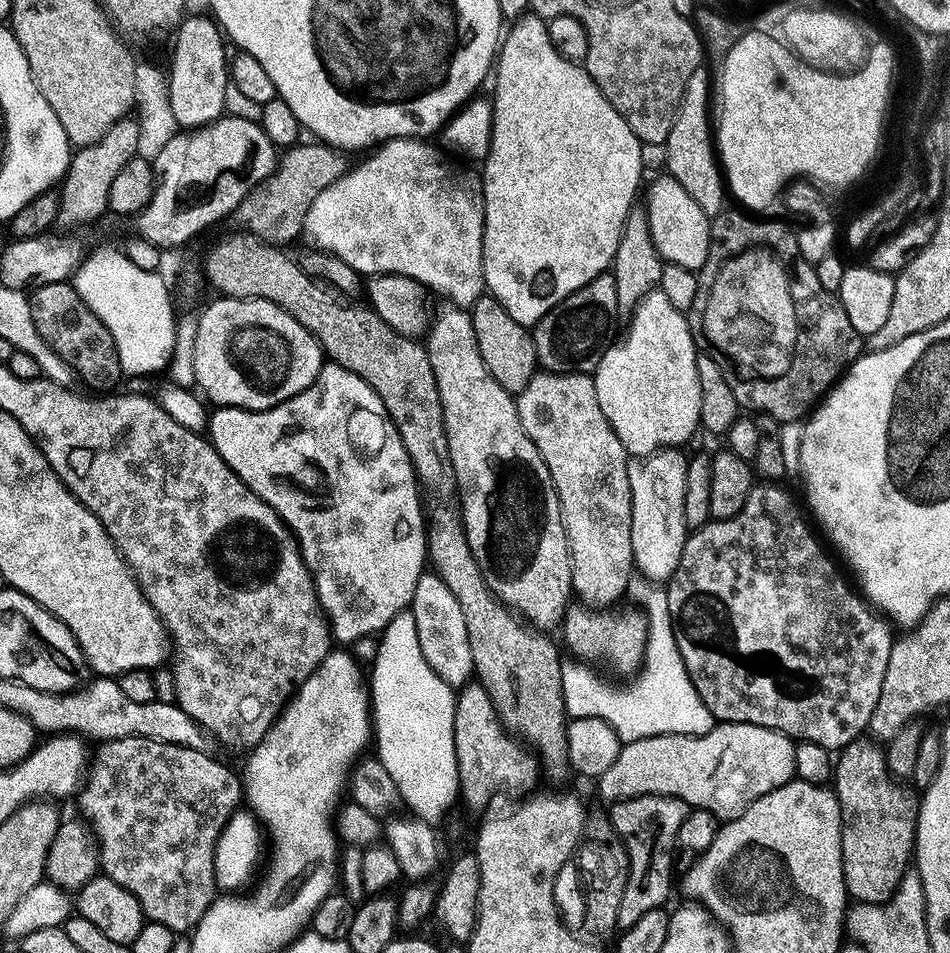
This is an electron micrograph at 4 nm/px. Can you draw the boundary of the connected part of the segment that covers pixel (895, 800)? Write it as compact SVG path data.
M875 739L850 742L835 757L834 791L840 807L844 889L855 903L884 904L910 870L920 806L917 793L906 787L888 772L885 749Z

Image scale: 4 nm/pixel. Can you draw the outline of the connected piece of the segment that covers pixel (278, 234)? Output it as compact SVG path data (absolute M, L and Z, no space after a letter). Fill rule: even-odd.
M301 142L287 149L279 157L279 164L273 173L258 187L258 195L260 194L260 229L258 229L258 235L260 240L266 244L288 246L286 244L290 243L295 236L299 237L306 218L306 210L310 210L310 202L314 202L314 198L318 198L318 194L322 194L322 190L326 190L326 186L338 182L350 167L349 157L341 149L323 142L311 143Z

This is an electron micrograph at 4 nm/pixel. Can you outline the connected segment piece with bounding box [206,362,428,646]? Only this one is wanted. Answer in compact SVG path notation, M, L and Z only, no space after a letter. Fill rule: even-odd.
M325 363L320 369L318 378L306 390L294 394L286 402L282 402L273 408L266 410L246 410L245 408L221 408L215 409L216 413L208 420L207 439L211 440L214 450L246 482L266 506L270 506L280 515L280 521L290 529L296 537L296 544L300 547L300 553L304 559L304 565L310 570L312 581L318 594L318 602L322 606L325 616L328 618L328 627L332 630L333 641L340 646L356 644L367 636L375 637L383 633L384 628L399 612L405 611L411 605L414 598L414 588L418 585L421 575L426 572L426 561L428 560L428 533L426 531L426 512L420 509L421 489L418 487L416 471L412 469L410 458L404 449L404 443L399 434L396 433L394 422L386 414L386 406L382 406L382 398L365 380L358 378L349 368L343 368L336 363Z

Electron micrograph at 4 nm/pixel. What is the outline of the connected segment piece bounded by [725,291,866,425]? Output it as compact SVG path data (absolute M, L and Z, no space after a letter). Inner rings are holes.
M796 292L795 298L800 327L796 334L798 344L792 344L786 370L775 382L752 382L752 376L744 376L743 370L738 367L725 371L725 380L730 384L741 409L752 414L773 416L780 425L803 421L848 371L866 344L865 337L850 326L850 317L837 293Z

